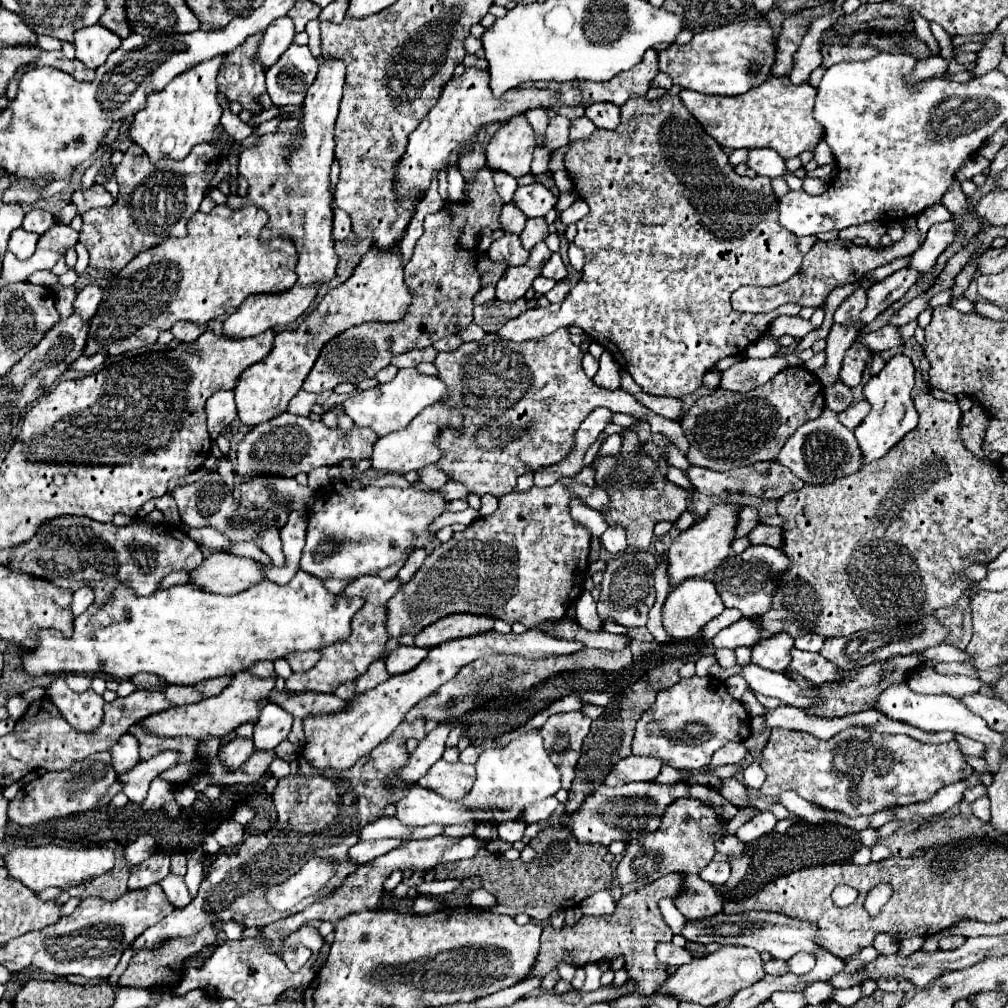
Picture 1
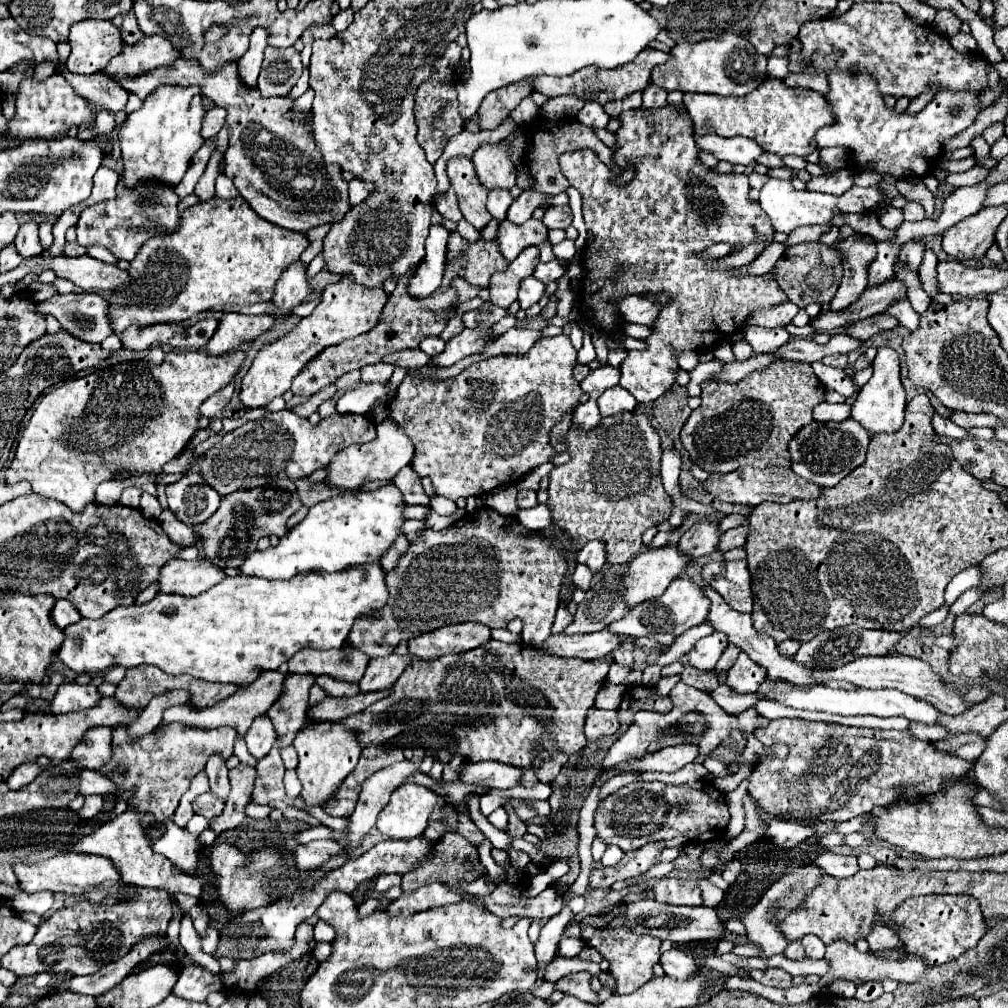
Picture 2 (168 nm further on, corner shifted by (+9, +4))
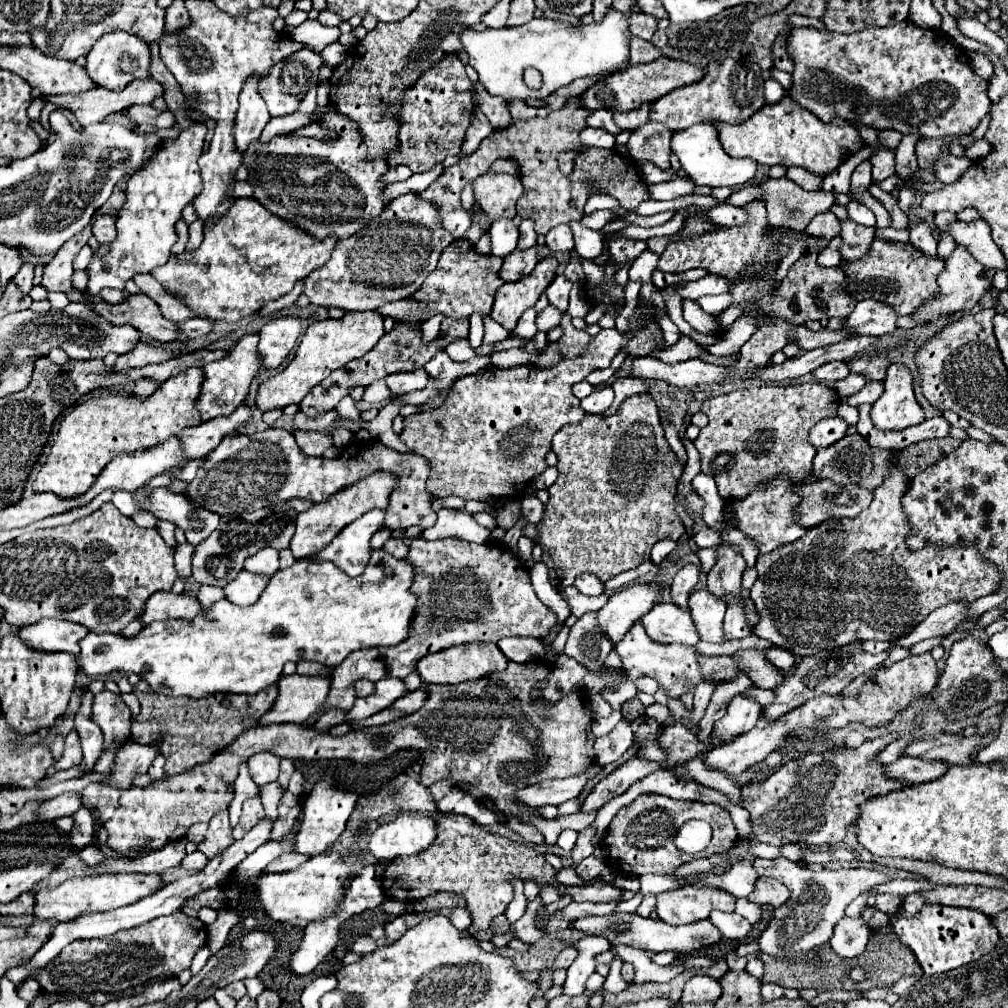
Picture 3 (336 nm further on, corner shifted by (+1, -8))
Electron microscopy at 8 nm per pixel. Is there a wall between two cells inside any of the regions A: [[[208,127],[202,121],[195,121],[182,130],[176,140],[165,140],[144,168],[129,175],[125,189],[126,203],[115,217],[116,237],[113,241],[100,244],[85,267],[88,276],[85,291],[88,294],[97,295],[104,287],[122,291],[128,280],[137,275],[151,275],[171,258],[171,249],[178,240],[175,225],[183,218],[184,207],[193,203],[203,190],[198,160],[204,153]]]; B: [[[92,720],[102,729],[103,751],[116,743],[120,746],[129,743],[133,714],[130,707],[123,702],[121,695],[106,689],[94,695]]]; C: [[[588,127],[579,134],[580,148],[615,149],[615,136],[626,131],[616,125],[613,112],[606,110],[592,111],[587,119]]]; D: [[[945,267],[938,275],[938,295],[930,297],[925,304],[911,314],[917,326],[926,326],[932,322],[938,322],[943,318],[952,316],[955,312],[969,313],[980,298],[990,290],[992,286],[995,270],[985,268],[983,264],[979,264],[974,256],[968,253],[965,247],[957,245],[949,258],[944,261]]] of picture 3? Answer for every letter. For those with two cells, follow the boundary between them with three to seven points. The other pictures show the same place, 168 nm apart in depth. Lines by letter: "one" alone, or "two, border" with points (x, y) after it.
A: one
B: one
C: two, border (588, 127), (600, 127), (614, 137)
D: one

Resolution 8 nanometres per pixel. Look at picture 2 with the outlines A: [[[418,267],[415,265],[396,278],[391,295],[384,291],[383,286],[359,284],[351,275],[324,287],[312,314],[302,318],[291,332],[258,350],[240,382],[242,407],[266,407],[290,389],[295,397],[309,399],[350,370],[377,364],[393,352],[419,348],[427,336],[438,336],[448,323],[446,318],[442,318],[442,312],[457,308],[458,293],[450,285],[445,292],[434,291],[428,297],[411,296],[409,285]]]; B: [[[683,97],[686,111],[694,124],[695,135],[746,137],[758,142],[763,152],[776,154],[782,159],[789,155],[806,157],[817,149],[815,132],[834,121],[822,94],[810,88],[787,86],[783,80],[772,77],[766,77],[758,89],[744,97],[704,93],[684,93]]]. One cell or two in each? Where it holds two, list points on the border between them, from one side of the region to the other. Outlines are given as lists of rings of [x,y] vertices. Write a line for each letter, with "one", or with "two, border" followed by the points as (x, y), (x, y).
A: two, border (390, 295), (378, 323), (357, 336), (324, 347), (291, 380), (291, 388)
B: one

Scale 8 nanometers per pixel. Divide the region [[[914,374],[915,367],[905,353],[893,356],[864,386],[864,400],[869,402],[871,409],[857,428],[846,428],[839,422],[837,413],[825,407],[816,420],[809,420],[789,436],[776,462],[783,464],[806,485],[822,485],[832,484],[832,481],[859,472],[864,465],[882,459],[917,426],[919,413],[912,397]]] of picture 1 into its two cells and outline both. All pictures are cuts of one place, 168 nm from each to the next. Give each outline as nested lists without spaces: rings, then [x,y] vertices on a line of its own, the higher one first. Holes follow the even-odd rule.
[[[899,353],[893,356],[891,360],[886,362],[885,367],[881,369],[879,374],[876,374],[869,380],[863,388],[864,400],[869,402],[871,409],[869,414],[865,416],[863,422],[854,428],[856,440],[862,453],[862,465],[874,463],[875,460],[882,459],[887,455],[887,452],[894,448],[897,443],[904,438],[904,436],[913,430],[918,423],[919,413],[915,410],[913,404],[912,390],[915,383],[915,367],[910,358],[905,353]]]
[[[827,407],[816,420],[809,420],[795,430],[776,457],[776,462],[783,464],[806,485],[832,484],[838,478],[859,472],[864,467],[861,461],[862,453],[854,430],[843,426],[837,413]]]

